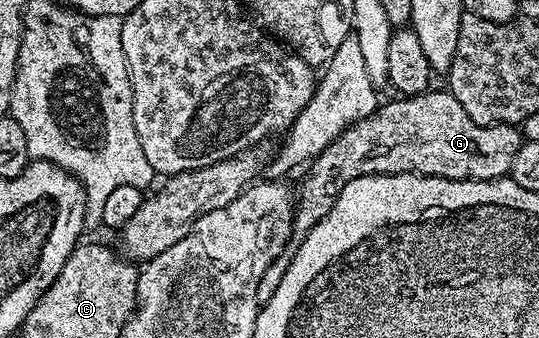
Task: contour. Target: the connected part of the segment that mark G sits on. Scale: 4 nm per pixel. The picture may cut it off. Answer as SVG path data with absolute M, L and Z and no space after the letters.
M429 88L424 94L414 94L411 96L397 97L397 102L388 102L381 105L369 118L359 118L352 126L348 126L337 138L330 143L324 151L316 158L312 159L310 165L307 167L306 173L308 175L304 178L304 187L298 190L298 222L304 225L305 231L313 230L324 215L328 213L330 203L335 199L337 194L342 192L342 188L350 180L361 178L367 174L433 174L439 178L450 178L452 180L468 181L469 178L474 180L490 180L491 178L502 178L512 173L512 165L514 164L514 156L518 156L522 145L522 134L515 125L507 122L500 122L497 126L483 126L474 120L470 120L470 116L466 116L466 108L462 108L462 104L458 104L458 100L447 89Z

